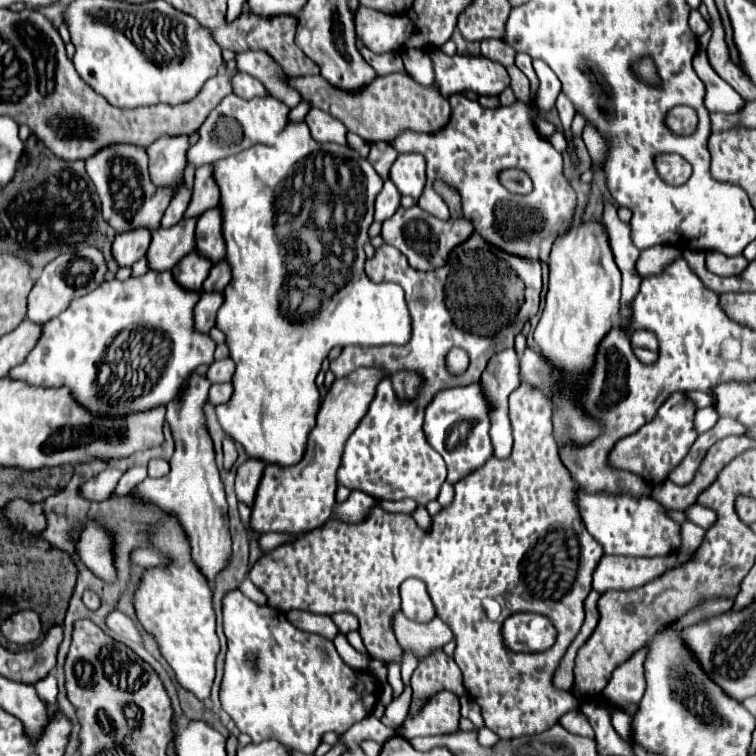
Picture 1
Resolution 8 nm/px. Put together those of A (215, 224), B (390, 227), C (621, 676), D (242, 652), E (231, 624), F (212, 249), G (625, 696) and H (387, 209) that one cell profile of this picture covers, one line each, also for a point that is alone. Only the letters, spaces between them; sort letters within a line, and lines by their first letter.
A F
B
C G
D E
H

